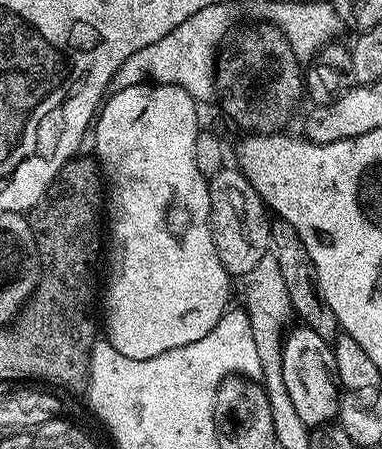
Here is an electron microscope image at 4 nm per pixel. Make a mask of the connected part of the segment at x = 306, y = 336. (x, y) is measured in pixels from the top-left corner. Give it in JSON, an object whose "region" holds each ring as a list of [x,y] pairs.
{"region":[[[302,325],[292,326],[286,332],[281,353],[281,369],[284,373],[285,389],[289,398],[310,429],[332,422],[339,414],[339,400],[341,388],[337,377],[337,361],[332,344],[326,339],[317,337],[313,329]]]}

